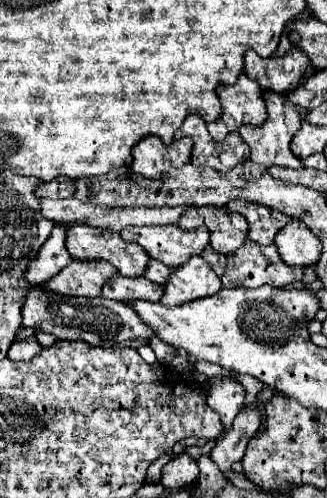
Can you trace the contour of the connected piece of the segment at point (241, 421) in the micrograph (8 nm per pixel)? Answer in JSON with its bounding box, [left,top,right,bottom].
[210,399,262,471]

